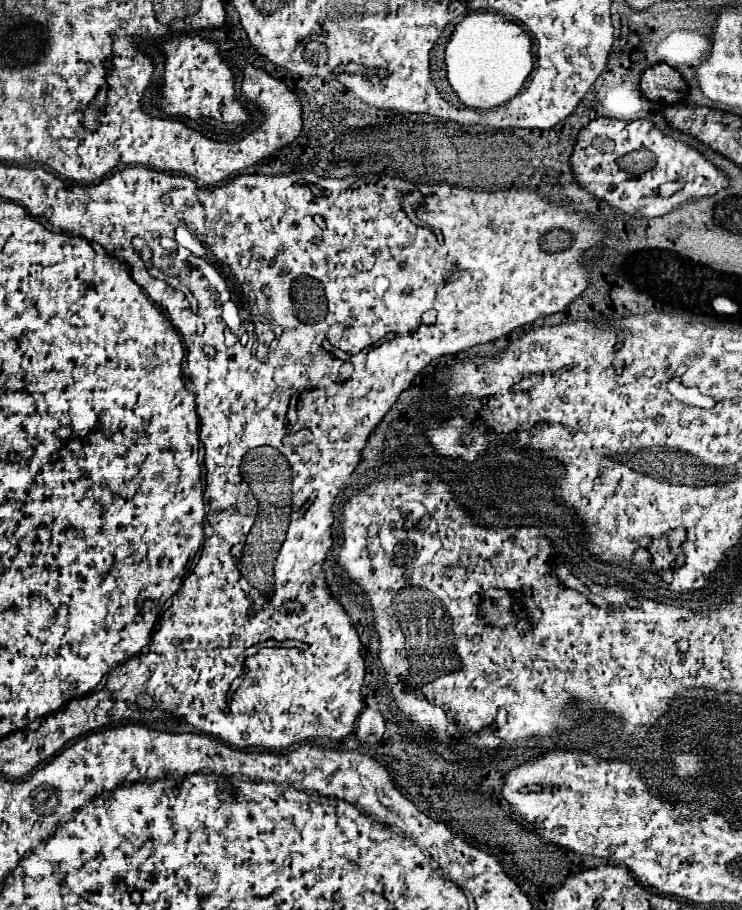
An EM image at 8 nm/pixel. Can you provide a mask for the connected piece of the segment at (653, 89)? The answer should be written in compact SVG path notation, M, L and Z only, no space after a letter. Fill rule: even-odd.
M658 63L644 71L640 89L644 97L666 105L680 103L682 99L686 99L686 93L688 93L688 85L682 79L682 75L666 63Z

